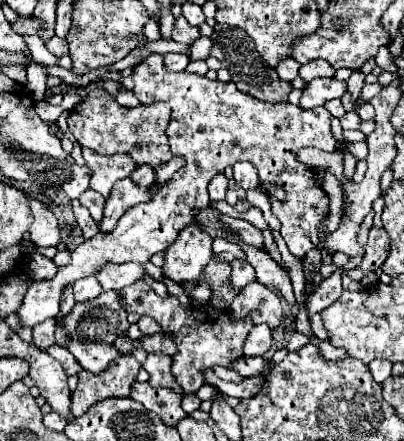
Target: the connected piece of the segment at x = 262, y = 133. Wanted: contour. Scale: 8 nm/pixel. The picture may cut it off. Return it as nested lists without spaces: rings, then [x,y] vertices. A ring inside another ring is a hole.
[[[152,53],[136,71],[132,71],[134,93],[140,103],[166,101],[172,107],[172,121],[168,125],[170,147],[174,155],[182,155],[186,159],[186,167],[182,167],[166,185],[154,195],[152,203],[140,203],[126,211],[118,221],[116,229],[110,233],[98,233],[90,241],[84,241],[76,247],[72,255],[72,263],[66,267],[58,267],[54,279],[34,281],[28,293],[24,295],[22,307],[18,309],[22,325],[34,327],[48,317],[56,317],[60,313],[60,297],[62,291],[108,263],[146,263],[158,251],[166,251],[168,245],[176,241],[176,235],[194,221],[196,211],[208,205],[208,185],[218,175],[224,173],[228,165],[236,161],[248,161],[256,167],[258,177],[266,185],[276,185],[286,191],[286,197],[280,201],[274,195],[270,197],[272,213],[280,219],[282,229],[280,235],[286,241],[292,255],[300,257],[300,249],[312,249],[318,243],[318,225],[328,215],[328,195],[318,189],[314,171],[298,161],[298,149],[302,147],[318,147],[322,151],[336,151],[336,139],[330,129],[330,113],[324,107],[300,109],[292,103],[270,105],[258,101],[256,97],[242,93],[236,83],[228,81],[210,81],[200,75],[192,75],[188,71],[170,73],[160,63],[160,53]]]

